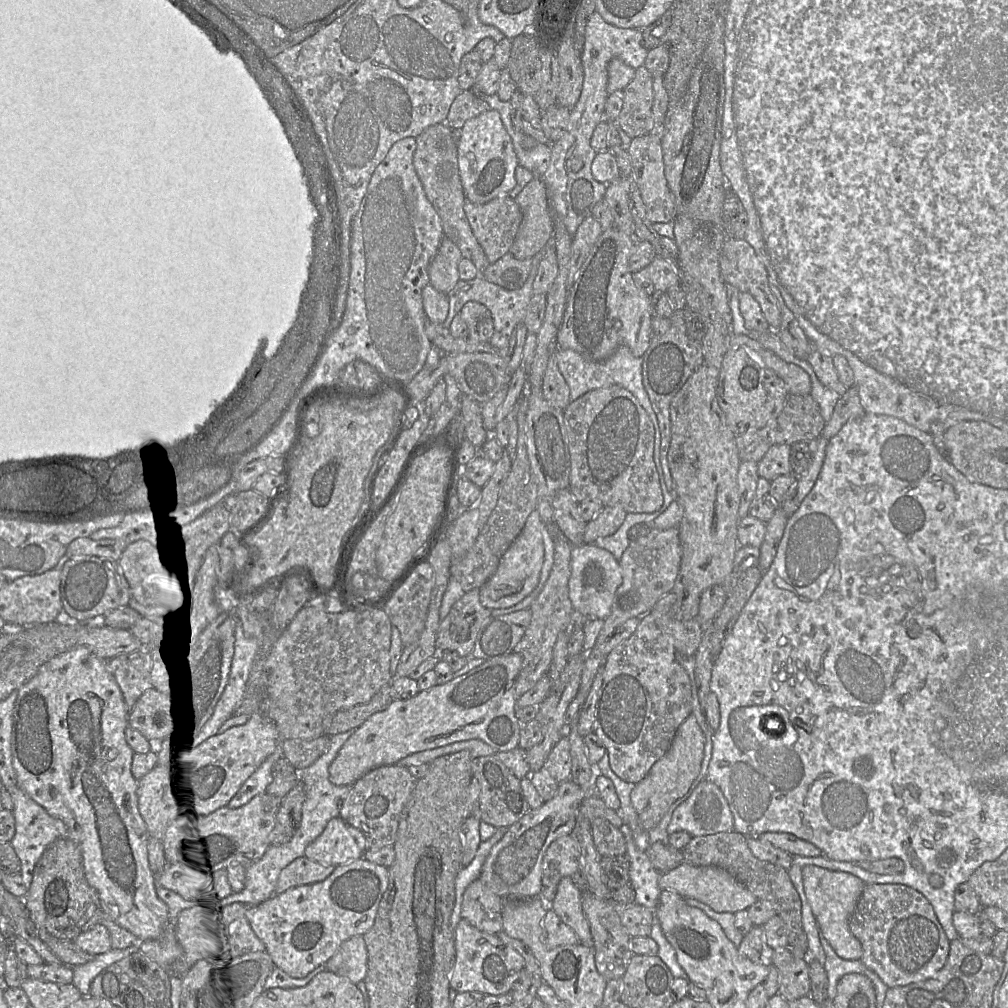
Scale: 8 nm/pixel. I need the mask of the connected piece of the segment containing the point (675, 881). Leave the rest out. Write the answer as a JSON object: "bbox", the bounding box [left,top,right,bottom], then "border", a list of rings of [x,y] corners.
{"bbox":[658,863,757,913],"border":[[[682,863],[666,874],[661,874],[658,882],[661,890],[670,890],[683,898],[696,899],[716,912],[736,913],[746,910],[756,903],[757,898],[727,871],[716,866],[692,866]]]}

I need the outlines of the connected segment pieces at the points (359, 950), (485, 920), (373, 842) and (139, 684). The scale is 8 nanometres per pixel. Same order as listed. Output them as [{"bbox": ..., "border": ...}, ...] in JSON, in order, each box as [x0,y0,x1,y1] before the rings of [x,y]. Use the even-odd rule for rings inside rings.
[{"bbox":[325,935,368,984],"border":[[[362,935],[343,941],[332,957],[325,962],[325,969],[347,977],[354,984],[363,981],[367,973],[368,953]]]},{"bbox":[461,880,504,934],"border":[[[474,880],[465,890],[461,918],[489,934],[497,934],[503,925],[504,899],[492,892],[481,880]]]},{"bbox":[339,764,417,850],"border":[[[392,764],[371,769],[351,786],[339,806],[339,816],[364,835],[366,847],[378,850],[393,846],[400,815],[407,804],[417,782],[406,767]]]},{"bbox":[106,651,153,712],"border":[[[137,651],[106,660],[108,671],[119,685],[129,712],[145,691],[153,688],[153,659],[149,651]]]}]

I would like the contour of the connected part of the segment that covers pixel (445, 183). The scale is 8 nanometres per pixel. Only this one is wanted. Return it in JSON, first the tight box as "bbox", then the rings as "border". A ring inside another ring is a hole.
{"bbox":[414,123,490,275],"border":[[[440,123],[428,127],[416,137],[416,142],[414,168],[428,200],[440,217],[444,235],[459,247],[463,257],[470,260],[479,274],[483,275],[490,262],[473,234],[464,212],[466,197],[458,168],[458,139],[455,139],[452,129],[447,124]]]}

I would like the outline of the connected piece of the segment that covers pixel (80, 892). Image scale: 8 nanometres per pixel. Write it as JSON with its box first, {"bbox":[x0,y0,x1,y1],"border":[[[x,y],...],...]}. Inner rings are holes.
{"bbox":[23,837,109,940],"border":[[[68,837],[50,844],[37,863],[33,880],[23,898],[32,921],[49,934],[64,940],[74,939],[94,925],[104,924],[109,918],[99,896],[86,880],[83,857],[79,845]]]}

